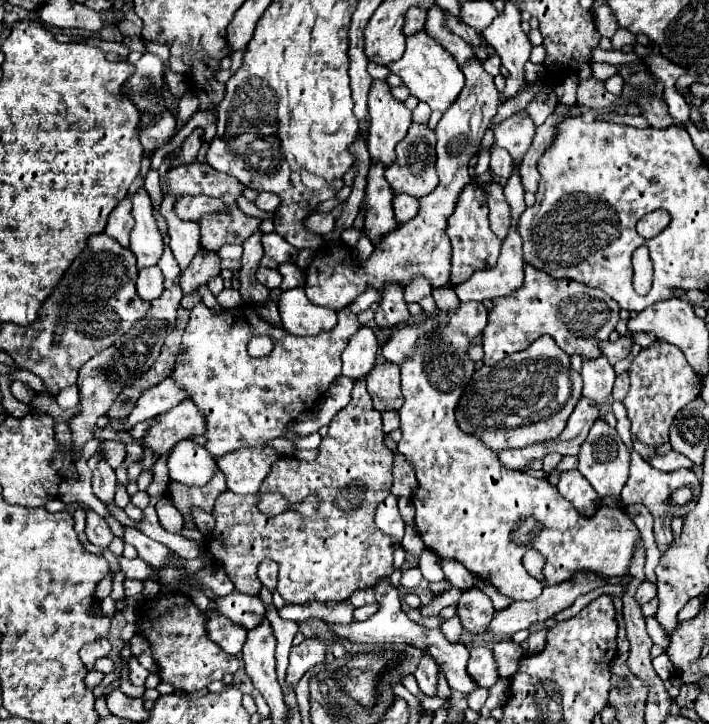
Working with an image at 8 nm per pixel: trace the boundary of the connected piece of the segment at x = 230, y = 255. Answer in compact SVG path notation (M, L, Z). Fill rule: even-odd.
M224 245L217 254L221 259L240 260L242 253L240 245Z

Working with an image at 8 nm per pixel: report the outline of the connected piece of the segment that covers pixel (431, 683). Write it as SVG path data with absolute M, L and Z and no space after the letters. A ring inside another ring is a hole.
M422 651L422 657L420 657L420 663L418 663L418 669L414 673L420 689L426 693L426 695L436 695L436 677L438 677L438 665L434 663L434 657L430 653L424 653Z

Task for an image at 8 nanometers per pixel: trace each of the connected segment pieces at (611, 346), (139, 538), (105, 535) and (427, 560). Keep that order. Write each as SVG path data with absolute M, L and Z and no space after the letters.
M626 335L626 337L618 339L616 343L612 343L612 341L600 341L600 343L598 343L598 347L600 347L600 351L608 357L608 361L614 365L614 363L618 363L620 359L624 359L624 357L630 353L632 337L630 337L630 335Z
M122 527L124 529L124 541L132 543L138 551L138 557L144 559L148 565L152 565L154 569L160 569L166 565L166 557L168 557L168 547L164 547L162 543L146 537L140 529L136 527Z
M90 509L86 511L86 529L84 529L84 533L86 533L88 541L92 545L98 545L98 547L108 547L110 541L114 539L114 533L106 525L106 521Z
M424 551L422 557L420 557L420 563L418 563L422 575L426 581L442 581L444 579L444 573L440 569L440 557L432 551Z

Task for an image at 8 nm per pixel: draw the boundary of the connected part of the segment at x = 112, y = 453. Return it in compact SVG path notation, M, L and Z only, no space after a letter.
M110 440L103 441L99 451L104 453L104 457L106 457L108 463L112 463L112 469L118 469L118 467L126 461L126 449L124 449L124 443Z

